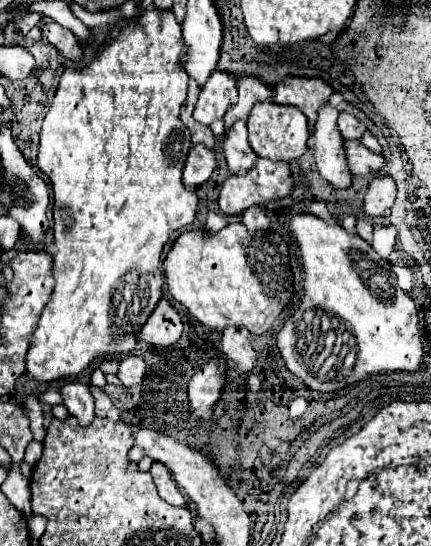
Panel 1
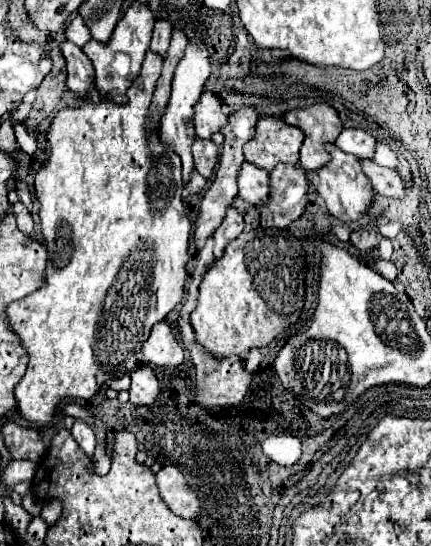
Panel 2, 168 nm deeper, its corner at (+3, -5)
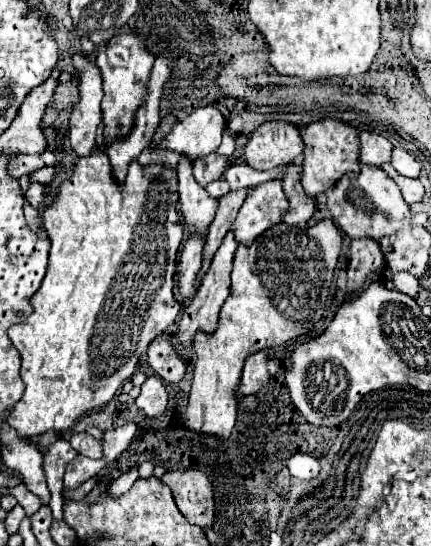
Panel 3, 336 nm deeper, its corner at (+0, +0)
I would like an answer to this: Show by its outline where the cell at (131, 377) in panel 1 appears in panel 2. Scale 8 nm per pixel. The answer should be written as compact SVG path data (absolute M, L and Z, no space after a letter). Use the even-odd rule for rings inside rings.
M140 367L130 373L132 385L128 389L130 401L134 405L152 405L158 395L158 379L150 367Z

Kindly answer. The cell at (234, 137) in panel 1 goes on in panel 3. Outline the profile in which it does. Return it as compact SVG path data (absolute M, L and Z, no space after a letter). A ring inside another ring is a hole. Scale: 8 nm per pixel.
M271 180L255 186L247 200L243 202L231 232L239 244L251 246L255 238L259 238L265 230L279 224L283 214L287 212L289 202L283 194L281 180Z

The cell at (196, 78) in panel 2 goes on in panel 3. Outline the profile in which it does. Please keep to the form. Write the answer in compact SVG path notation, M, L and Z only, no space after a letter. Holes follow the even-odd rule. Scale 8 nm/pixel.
M181 158L179 162L179 204L181 204L181 216L187 226L187 234L207 238L209 224L215 218L219 200L211 198L193 178L193 164Z

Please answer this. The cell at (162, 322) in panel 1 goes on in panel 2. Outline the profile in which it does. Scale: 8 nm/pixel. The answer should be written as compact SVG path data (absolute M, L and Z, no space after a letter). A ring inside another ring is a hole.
M158 321L152 327L152 333L142 347L142 357L144 357L144 363L154 365L154 367L182 365L184 349L166 321Z

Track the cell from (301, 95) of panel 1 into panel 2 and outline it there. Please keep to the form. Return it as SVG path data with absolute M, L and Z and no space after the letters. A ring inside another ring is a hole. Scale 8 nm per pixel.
M314 103L302 109L286 111L282 119L304 131L300 163L306 171L318 171L324 163L328 163L330 155L326 153L324 143L334 141L342 131L342 123L334 107L328 103Z

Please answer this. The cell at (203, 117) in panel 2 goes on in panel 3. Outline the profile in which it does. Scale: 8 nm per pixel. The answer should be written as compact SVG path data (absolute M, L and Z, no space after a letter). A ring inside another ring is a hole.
M205 106L175 124L175 128L165 134L161 142L153 142L151 148L173 150L189 162L195 162L197 158L203 158L219 148L223 130L225 120L221 112L215 106Z

